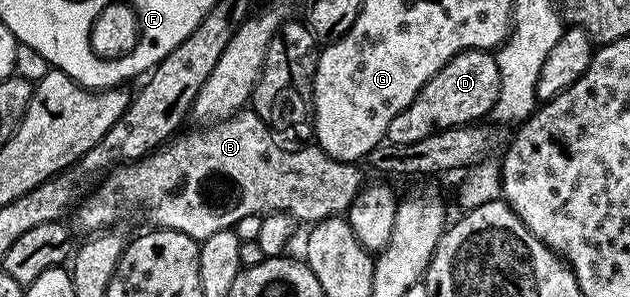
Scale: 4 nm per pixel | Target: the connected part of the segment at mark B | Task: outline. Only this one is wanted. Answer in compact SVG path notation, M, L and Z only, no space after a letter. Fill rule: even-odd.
M239 109L229 119L221 119L198 130L202 131L190 131L187 135L179 134L171 138L144 159L113 168L101 180L103 183L94 192L91 190L85 196L86 200L81 200L83 203L78 211L78 219L83 229L90 231L86 233L105 232L115 226L117 219L130 219L138 214L146 215L147 221L155 228L179 231L199 241L212 237L212 233L231 230L235 223L249 214L265 216L271 212L286 212L295 221L313 225L329 215L342 215L349 211L352 201L364 185L357 164L333 159L317 145L302 147L299 151L285 151L277 147L271 128L252 109ZM217 179L226 186L230 194L227 199L210 199L206 192L206 183L214 183Z

